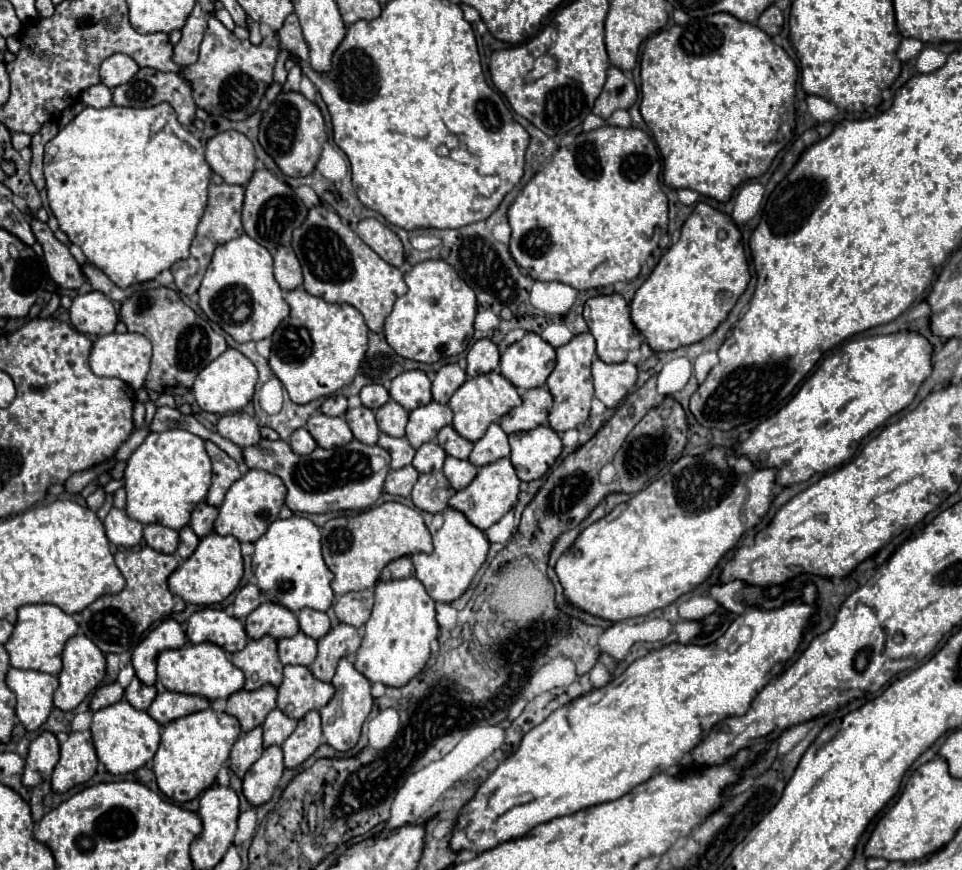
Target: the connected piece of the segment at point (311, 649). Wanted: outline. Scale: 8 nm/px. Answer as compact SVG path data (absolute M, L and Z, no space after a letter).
M298 632L292 638L282 638L278 640L278 656L284 666L288 664L310 666L316 656L316 640L302 632Z

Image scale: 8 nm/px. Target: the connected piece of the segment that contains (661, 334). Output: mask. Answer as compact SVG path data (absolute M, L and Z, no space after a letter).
M700 202L682 226L680 240L660 258L650 278L630 302L634 328L654 352L690 346L710 336L726 320L750 282L740 232L730 216Z

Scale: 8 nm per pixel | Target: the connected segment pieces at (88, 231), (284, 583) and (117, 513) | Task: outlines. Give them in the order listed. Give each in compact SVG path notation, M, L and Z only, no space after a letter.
M162 102L152 108L122 108L122 106L108 106L102 110L86 106L72 122L68 122L56 136L46 144L44 152L44 176L46 176L46 194L48 194L48 204L52 214L56 216L60 230L64 230L70 238L72 244L80 246L82 252L86 254L88 262L92 262L96 268L100 268L116 286L128 288L134 282L146 282L158 276L158 272L170 268L176 260L186 258L190 252L190 242L194 240L198 220L202 218L202 212L208 202L208 184L212 170L208 162L204 160L204 146L200 140L196 140L190 132L186 132L178 120L174 108L170 104Z
M292 516L288 520L276 520L266 534L254 542L256 552L252 556L252 570L258 578L258 588L268 602L280 604L290 612L312 608L326 612L332 606L334 592L330 582L334 574L324 564L320 552L320 528L304 516Z
M112 508L108 512L108 516L104 518L104 528L106 528L106 536L112 544L126 546L126 548L140 544L142 530L144 530L144 526L140 522L128 518L126 510L120 510L120 508Z

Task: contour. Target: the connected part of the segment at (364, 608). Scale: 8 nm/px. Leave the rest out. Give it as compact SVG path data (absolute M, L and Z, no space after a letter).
M372 590L348 592L336 600L334 612L342 624L350 624L354 628L360 628L368 622L370 612L372 612L372 604L374 604Z

